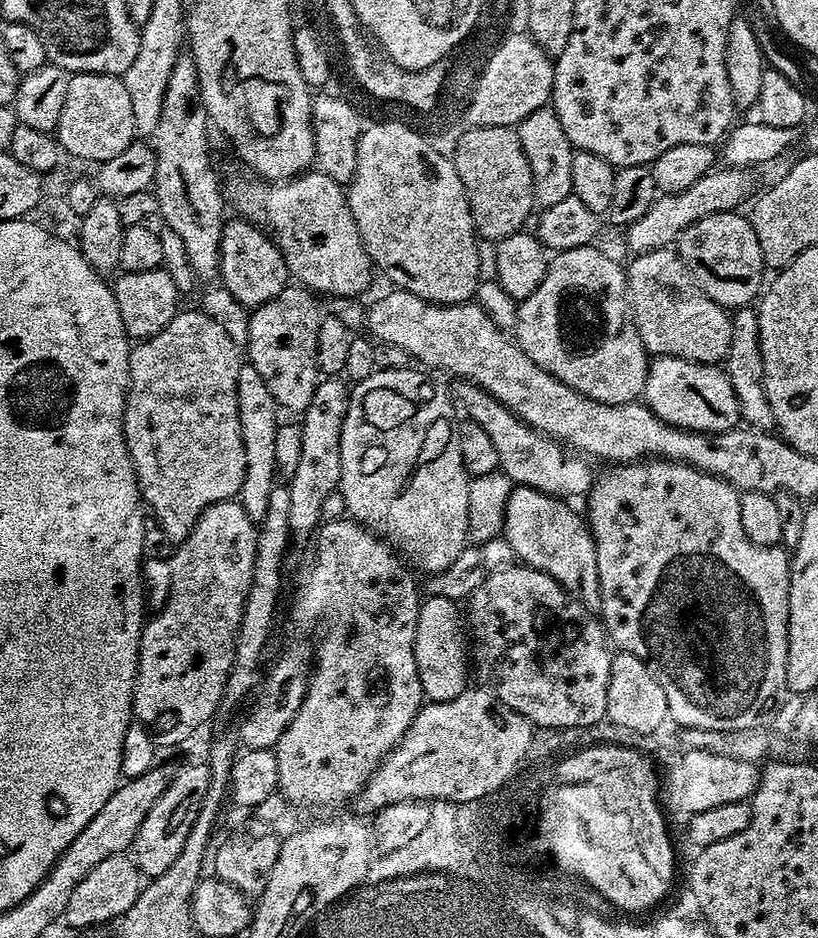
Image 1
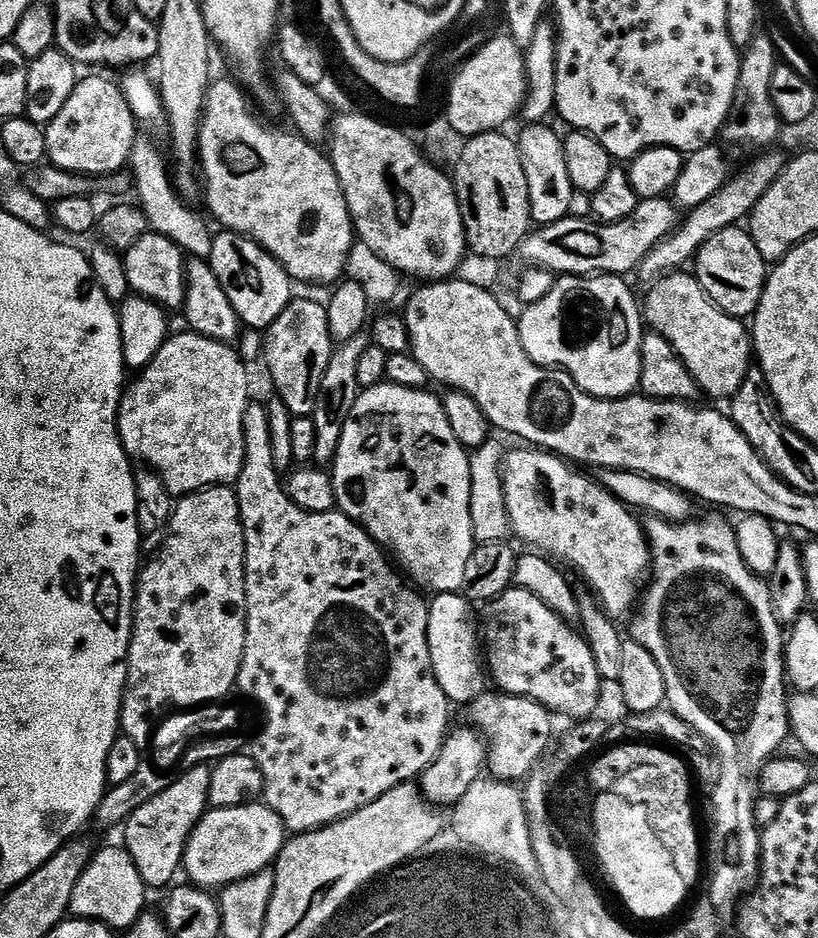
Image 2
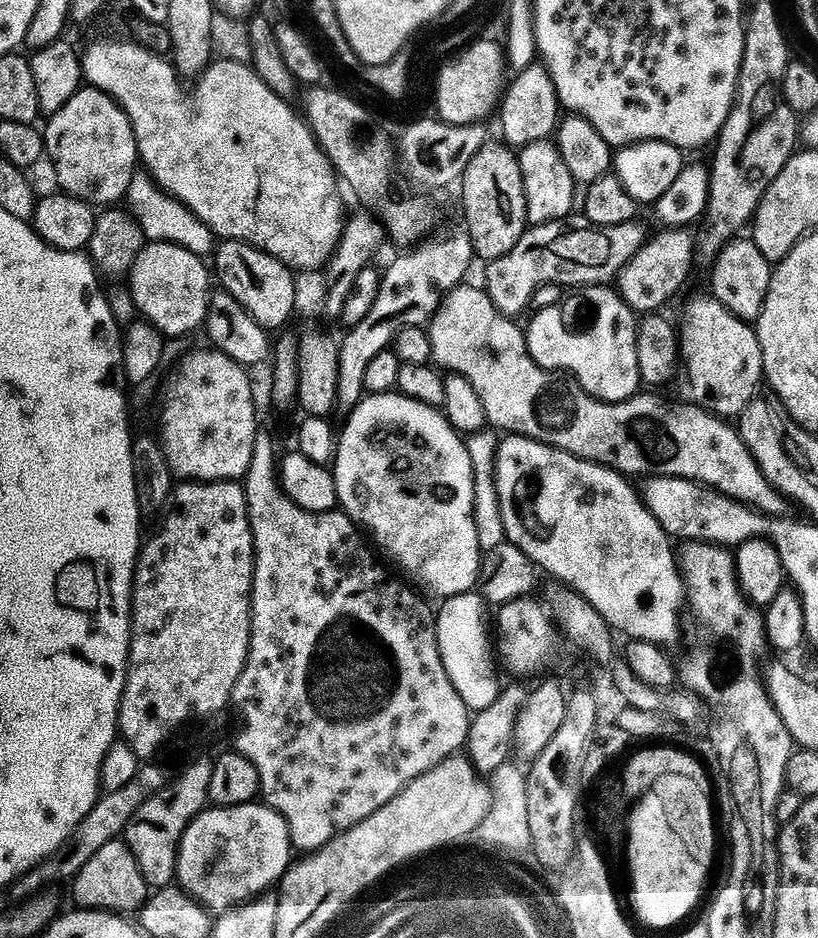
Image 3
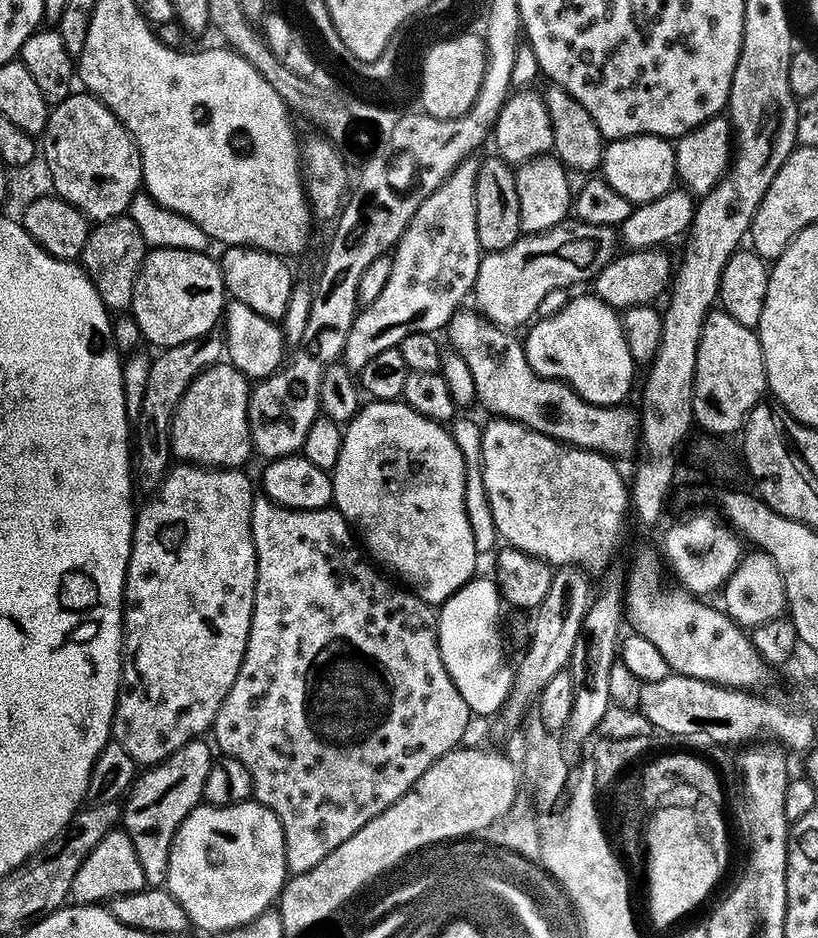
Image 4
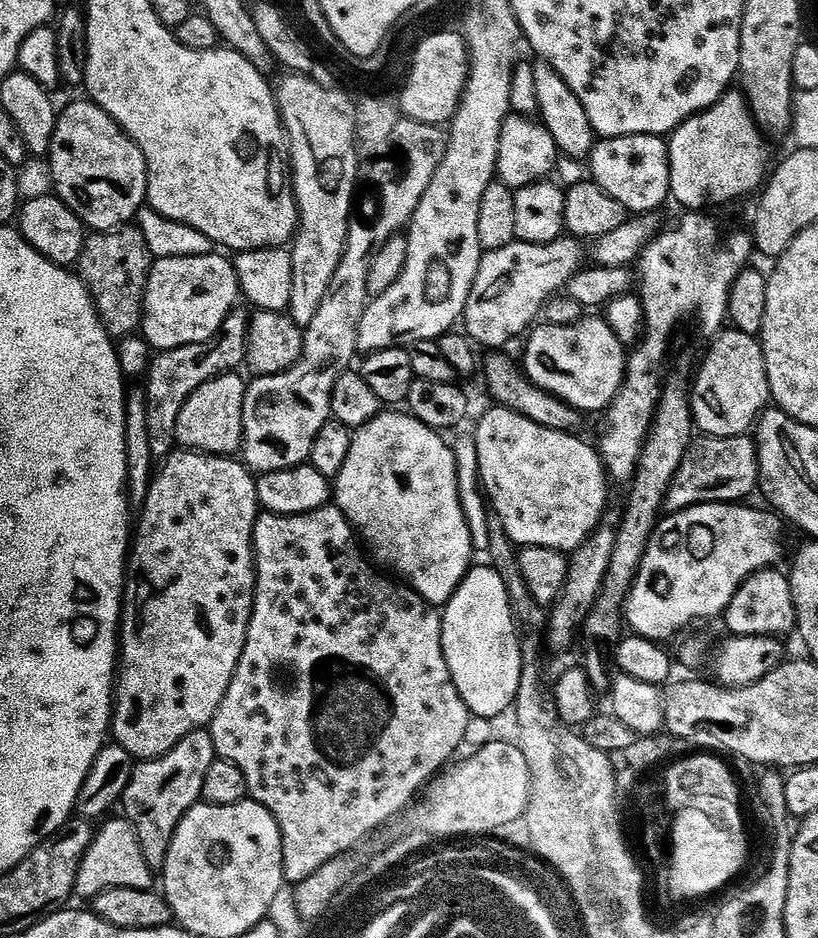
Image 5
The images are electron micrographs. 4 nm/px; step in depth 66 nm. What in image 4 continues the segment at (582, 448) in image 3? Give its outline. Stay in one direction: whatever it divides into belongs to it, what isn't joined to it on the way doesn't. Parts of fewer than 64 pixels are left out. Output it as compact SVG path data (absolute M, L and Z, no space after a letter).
M460 310L452 317L446 329L447 336L452 343L449 344L451 351L458 352L466 360L466 366L470 366L470 374L474 374L477 401L481 405L484 403L492 411L493 417L524 424L530 430L549 436L552 440L558 440L574 448L583 448L586 452L598 452L601 456L617 458L616 456L632 456L635 452L637 455L642 444L642 420L637 413L635 416L628 406L603 408L597 404L591 404L561 380L542 378L530 366L528 355L524 353L523 343L519 339L516 341L511 331L489 324L475 310L469 310L469 312Z

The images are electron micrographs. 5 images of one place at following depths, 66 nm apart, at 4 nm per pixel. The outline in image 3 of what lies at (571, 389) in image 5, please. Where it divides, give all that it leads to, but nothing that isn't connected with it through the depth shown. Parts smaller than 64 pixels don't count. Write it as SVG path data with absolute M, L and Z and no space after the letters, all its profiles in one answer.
M581 286L549 308L541 308L526 324L528 349L538 366L572 377L580 387L613 404L641 391L636 350L637 313L608 286Z

